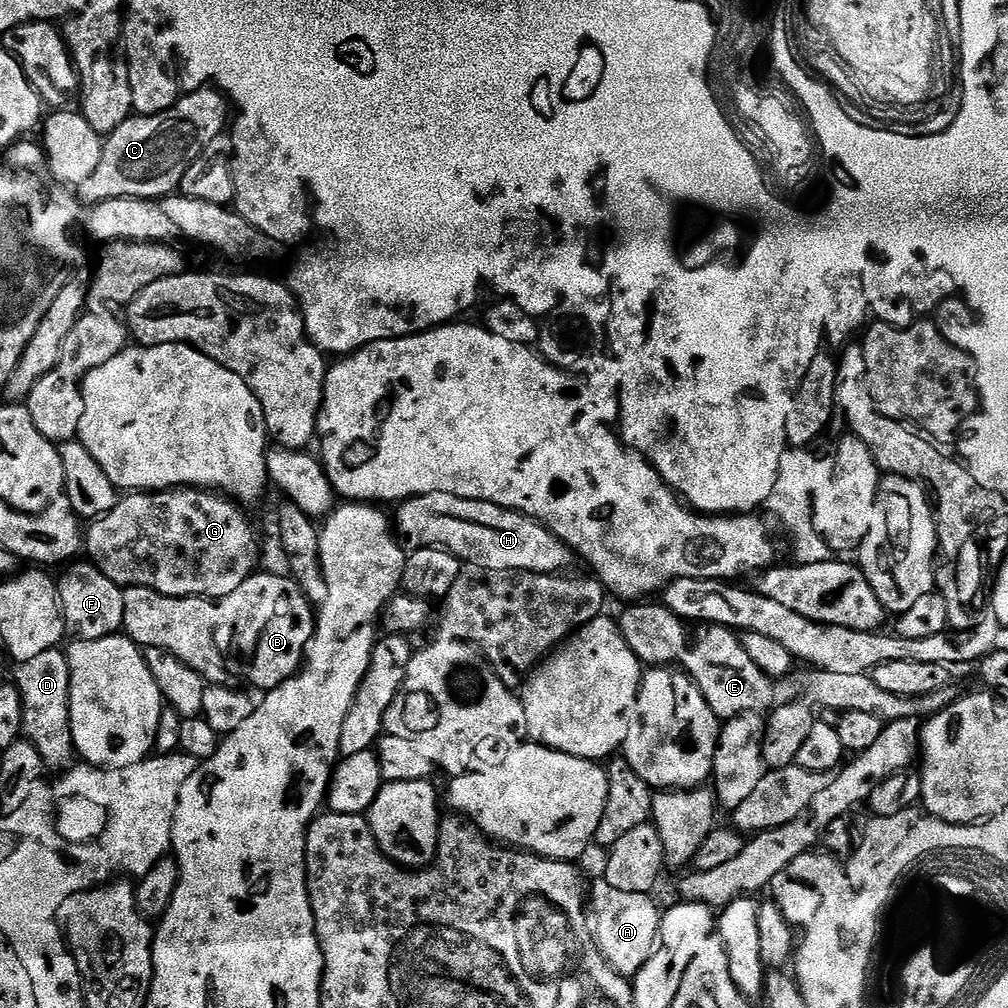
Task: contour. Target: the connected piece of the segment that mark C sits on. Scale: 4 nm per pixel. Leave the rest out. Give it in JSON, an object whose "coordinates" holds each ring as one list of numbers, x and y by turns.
{"coordinates":[[201,90,181,95,180,101,171,111,129,116,126,122,122,122,122,126,118,126,118,130,107,133,98,170,94,170,94,174,90,174,90,178,86,178,86,182,79,185,80,199,94,205,114,198,159,201,165,196,173,195,179,189,186,170,190,170,190,166,198,158,198,154,202,154,202,150,210,146,210,142,225,135,226,125,229,123,228,108,230,112,227,99,216,100,216,90]]}

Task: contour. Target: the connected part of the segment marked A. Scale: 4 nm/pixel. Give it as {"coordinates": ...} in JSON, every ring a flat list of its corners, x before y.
{"coordinates":[[597,882,590,888,590,924,596,945,609,968,618,975,634,978,642,966,652,957,660,935,662,908,652,901,647,892,626,894,624,890,614,890,608,884]]}

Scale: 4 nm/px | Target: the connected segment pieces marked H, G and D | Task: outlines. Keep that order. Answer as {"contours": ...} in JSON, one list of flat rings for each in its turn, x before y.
{"contours":[[[439,492,413,496,396,510,394,528,409,549,442,548,473,568,560,574,574,561,572,549,543,524,497,504]],[[177,487,175,490,161,490,154,493,134,492,119,497,114,510,86,528,86,556,96,565,110,582,121,588,149,588,158,594,174,598,202,596,205,600,219,602,225,596,234,594,246,578,257,571,256,532,248,521,243,507,235,500,211,490]],[[59,647,38,654,38,658,21,660,15,665,16,689,22,694,24,706,23,735,42,754,45,769,68,770,77,763,74,734,70,726,70,666,68,657]]]}

